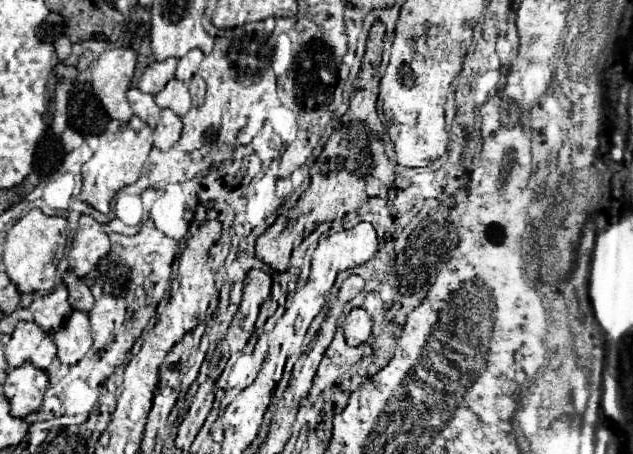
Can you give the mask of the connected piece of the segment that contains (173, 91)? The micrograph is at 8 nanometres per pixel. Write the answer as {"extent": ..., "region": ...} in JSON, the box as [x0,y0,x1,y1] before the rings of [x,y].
{"extent":[154,78,190,116],"region":[[[172,78],[164,90],[160,90],[156,96],[154,96],[156,104],[160,108],[170,108],[174,110],[178,116],[184,116],[188,110],[190,110],[190,92],[186,88],[184,82]]]}

